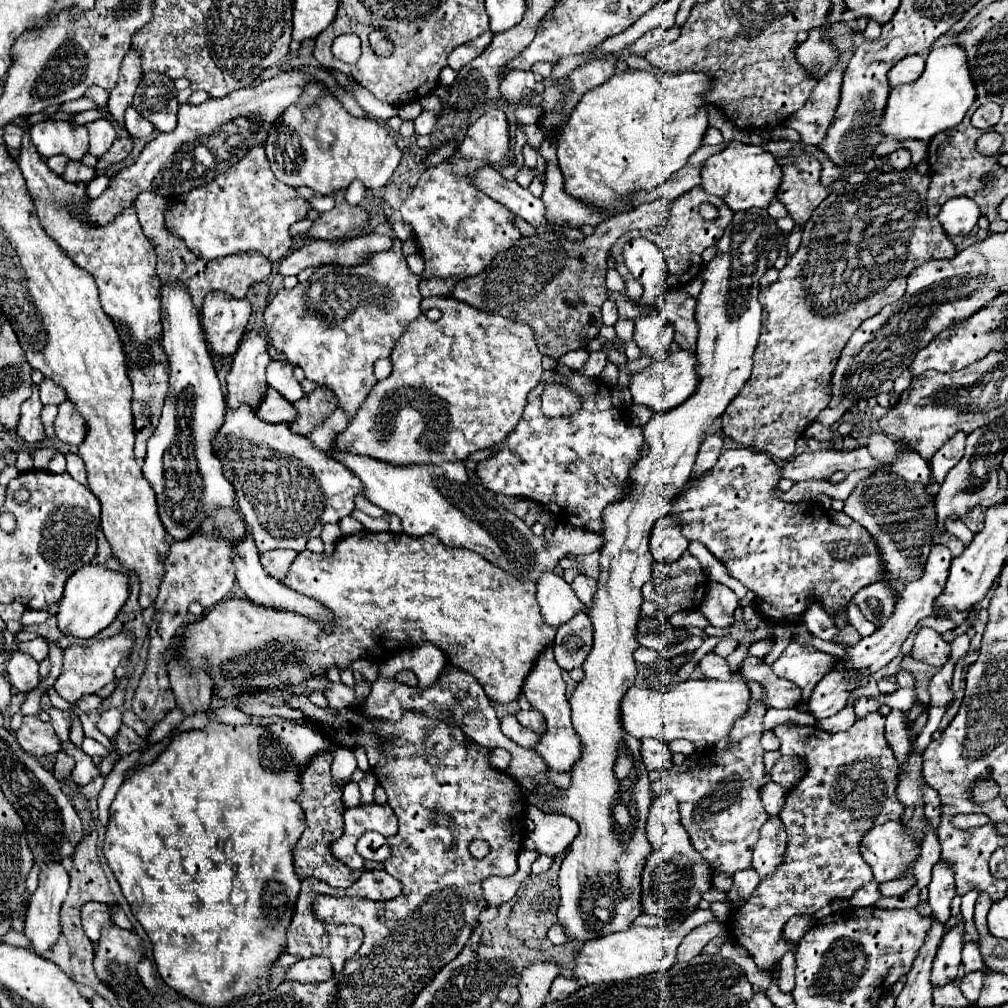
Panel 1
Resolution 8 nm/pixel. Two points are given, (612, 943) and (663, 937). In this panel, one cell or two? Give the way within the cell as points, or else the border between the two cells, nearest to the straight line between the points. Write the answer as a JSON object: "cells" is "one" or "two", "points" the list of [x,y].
{"cells":"one","points":[[639,942]]}

